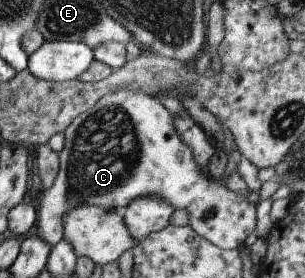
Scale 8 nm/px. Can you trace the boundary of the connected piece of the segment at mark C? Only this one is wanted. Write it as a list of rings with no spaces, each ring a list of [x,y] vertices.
[[[114,89],[100,96],[92,107],[77,114],[63,133],[64,145],[58,152],[57,175],[53,185],[39,197],[37,220],[32,229],[32,233],[46,241],[50,249],[61,240],[62,215],[72,211],[76,202],[122,212],[130,199],[142,197],[142,193],[166,201],[174,211],[186,211],[190,229],[220,249],[243,247],[244,239],[254,231],[256,207],[246,201],[247,193],[232,193],[202,171],[188,145],[178,139],[170,113],[157,98],[140,93],[138,89]]]

